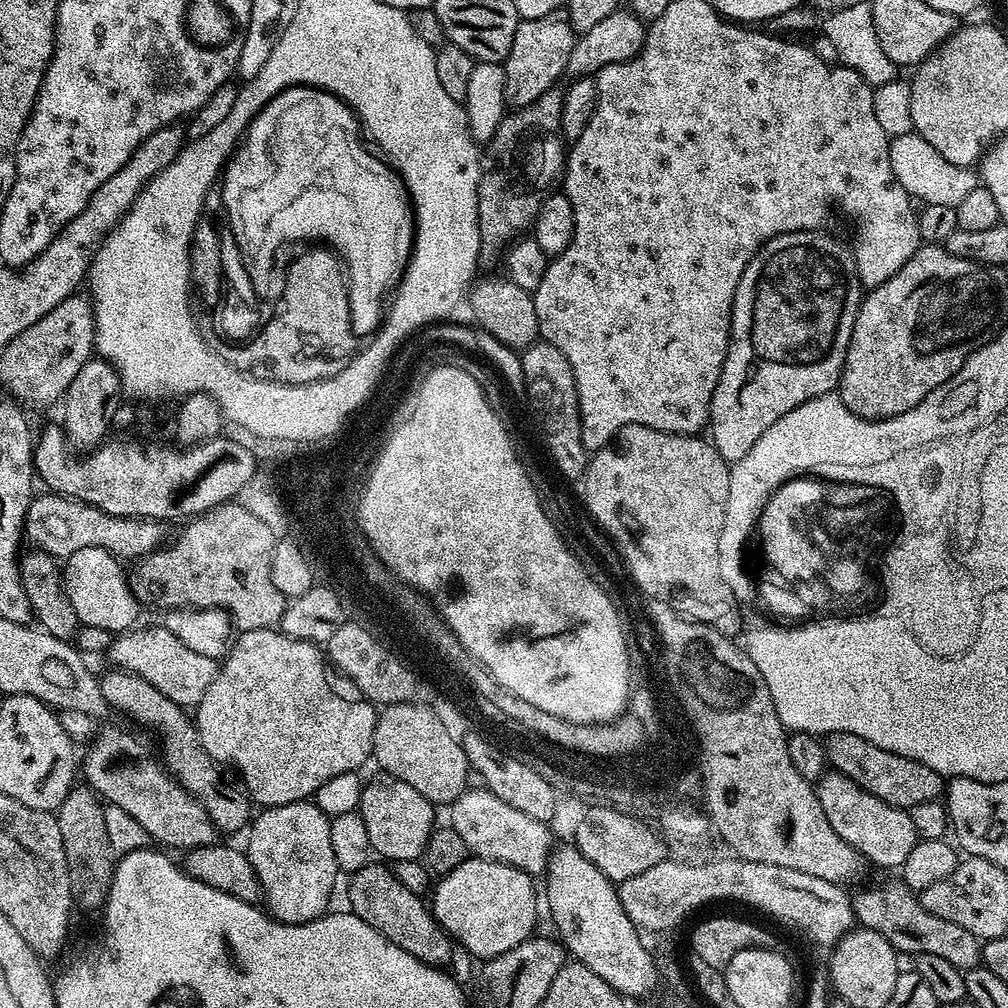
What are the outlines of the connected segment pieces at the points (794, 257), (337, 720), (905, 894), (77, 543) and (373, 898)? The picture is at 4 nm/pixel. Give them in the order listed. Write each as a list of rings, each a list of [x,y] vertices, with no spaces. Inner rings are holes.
[[[828,230],[787,232],[761,246],[738,282],[726,362],[710,402],[710,443],[724,460],[741,460],[754,442],[758,442],[758,438],[762,438],[782,414],[790,414],[794,406],[802,406],[802,402],[810,402],[810,398],[837,391],[861,299],[862,285],[853,249],[835,240]]]
[[[276,628],[240,632],[223,657],[214,682],[210,682],[210,690],[206,690],[206,694],[202,694],[199,704],[195,705],[194,723],[196,725],[196,734],[200,737],[200,745],[204,747],[204,753],[211,756],[217,762],[223,762],[225,760],[226,763],[233,764],[240,771],[241,778],[244,779],[245,786],[243,785],[243,787],[246,789],[247,795],[255,803],[257,800],[260,806],[273,808],[274,806],[282,806],[290,802],[298,802],[299,800],[307,800],[315,797],[317,790],[322,786],[322,782],[330,782],[330,778],[338,778],[338,774],[356,772],[360,770],[360,767],[367,760],[370,760],[378,715],[377,705],[363,698],[351,700],[350,697],[343,696],[340,691],[343,690],[344,684],[346,688],[345,677],[340,674],[328,676],[328,672],[330,673],[330,664],[319,643],[310,640],[295,640]]]
[[[904,883],[876,884],[873,888],[862,889],[851,899],[859,927],[876,931],[893,945],[897,953],[911,953],[913,957],[924,952],[935,954],[938,958],[946,958],[946,962],[961,970],[975,968],[981,963],[982,941],[970,934],[970,930],[957,926],[954,922],[946,922],[946,918],[930,914],[930,910],[920,904],[917,893]]]
[[[55,494],[37,495],[24,519],[24,536],[33,549],[57,558],[67,558],[86,546],[98,546],[121,561],[139,561],[165,543],[165,525],[159,520],[139,520],[106,514],[81,500]]]
[[[370,862],[362,870],[351,873],[347,907],[355,916],[362,918],[362,922],[374,926],[378,934],[394,942],[394,946],[402,946],[406,954],[414,954],[414,958],[435,968],[444,968],[454,949],[452,937],[432,916],[431,907],[421,897],[410,894],[402,882],[398,882],[391,867],[376,863],[380,862]]]

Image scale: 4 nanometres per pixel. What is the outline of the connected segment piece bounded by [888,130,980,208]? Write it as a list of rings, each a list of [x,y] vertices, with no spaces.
[[[914,130],[889,141],[890,166],[897,182],[915,201],[923,205],[946,205],[955,208],[975,188],[980,180],[973,169],[954,166],[938,150]]]

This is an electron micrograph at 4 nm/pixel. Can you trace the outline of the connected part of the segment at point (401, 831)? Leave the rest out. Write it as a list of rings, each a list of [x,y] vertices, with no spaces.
[[[376,774],[372,781],[365,783],[360,789],[359,814],[362,822],[366,822],[366,830],[370,833],[370,846],[377,857],[388,862],[397,860],[420,860],[424,855],[424,847],[430,838],[432,829],[437,823],[434,806],[414,786],[406,786],[398,778],[387,774]]]

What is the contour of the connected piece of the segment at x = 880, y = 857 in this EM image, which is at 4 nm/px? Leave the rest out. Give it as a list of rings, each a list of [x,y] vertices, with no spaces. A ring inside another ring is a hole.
[[[835,770],[825,771],[824,775],[814,784],[818,802],[822,802],[822,811],[826,814],[826,822],[834,826],[834,834],[842,838],[854,850],[864,855],[869,865],[877,864],[880,868],[899,870],[909,857],[910,850],[917,843],[914,825],[910,823],[907,811],[895,808],[882,798],[874,798],[862,786],[858,786],[850,778]]]

